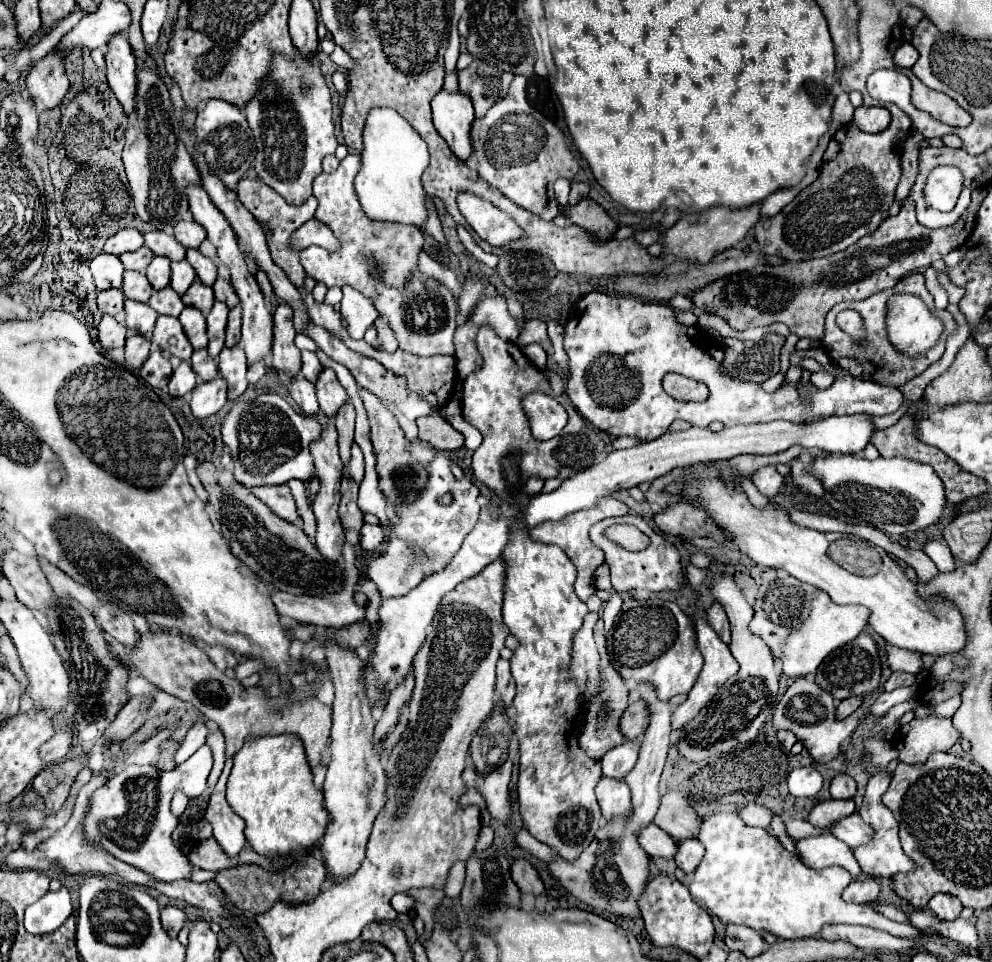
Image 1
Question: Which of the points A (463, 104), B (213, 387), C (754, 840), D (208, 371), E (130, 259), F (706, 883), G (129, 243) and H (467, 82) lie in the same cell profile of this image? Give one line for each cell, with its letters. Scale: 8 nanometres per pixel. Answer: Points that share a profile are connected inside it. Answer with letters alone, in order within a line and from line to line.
A
B
C F
D
E
G
H

